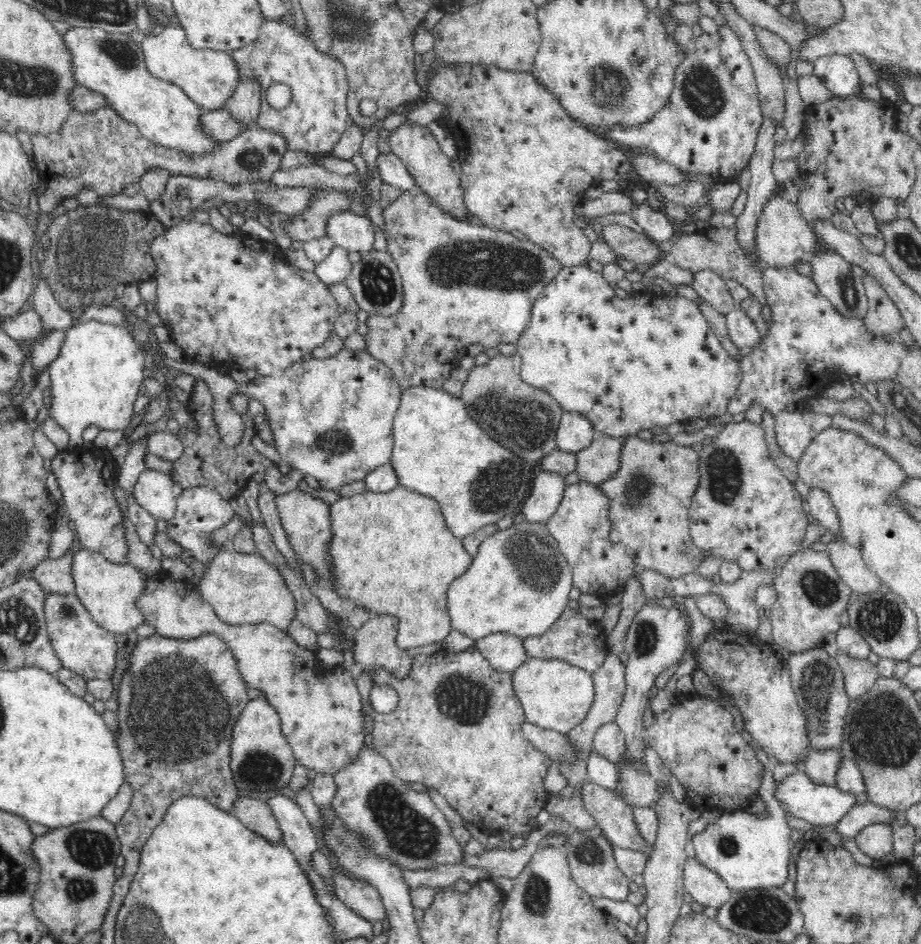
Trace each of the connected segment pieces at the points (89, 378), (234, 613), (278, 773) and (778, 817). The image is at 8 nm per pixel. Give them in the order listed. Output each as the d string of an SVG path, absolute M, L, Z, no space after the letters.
M94 319L81 323L65 331L64 344L56 360L46 370L47 384L50 385L49 399L52 406L48 414L69 434L70 443L67 448L75 448L83 444L82 433L89 426L98 426L102 430L125 430L134 425L137 415L134 413L135 403L142 382L150 376L150 356L136 341L132 333L132 322L114 325Z
M227 548L218 552L205 566L207 569L197 590L202 598L212 606L219 619L226 624L266 623L287 631L292 620L296 619L294 595L288 589L283 575L259 554L242 554Z
M250 699L237 719L232 726L232 744L229 745L234 785L246 790L282 790L292 778L296 759L282 734L278 711L266 700Z
M772 804L767 818L755 817L747 808L724 810L706 828L693 836L689 851L706 868L716 872L732 891L781 887L788 880L790 826L780 804Z

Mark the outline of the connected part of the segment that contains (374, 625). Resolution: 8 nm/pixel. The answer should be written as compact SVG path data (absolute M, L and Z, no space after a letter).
M377 616L370 618L360 627L354 629L353 654L356 662L354 672L366 674L375 671L378 667L394 677L404 678L408 676L412 668L412 657L407 649L396 645L397 618L393 616Z

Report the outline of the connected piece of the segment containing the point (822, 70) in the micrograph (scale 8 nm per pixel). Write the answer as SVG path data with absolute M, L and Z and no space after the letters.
M848 55L821 56L813 63L813 74L824 83L824 86L834 94L834 97L850 97L859 92L859 64Z

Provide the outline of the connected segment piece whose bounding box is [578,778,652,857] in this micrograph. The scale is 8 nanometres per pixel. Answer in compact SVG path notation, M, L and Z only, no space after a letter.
M589 778L578 794L584 801L584 808L597 822L601 834L613 845L639 850L647 857L652 854L652 844L640 837L632 806L626 801L620 801L618 795L603 786L594 784Z

